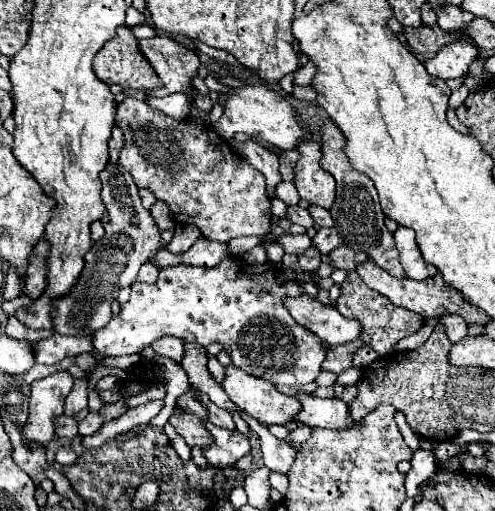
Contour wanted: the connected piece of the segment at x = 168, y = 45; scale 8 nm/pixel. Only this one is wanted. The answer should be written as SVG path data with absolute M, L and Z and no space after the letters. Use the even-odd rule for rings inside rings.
M163 34L149 40L139 40L139 50L165 84L163 88L147 92L147 98L162 98L173 92L185 92L193 98L191 76L199 70L199 58L191 50L179 46Z

